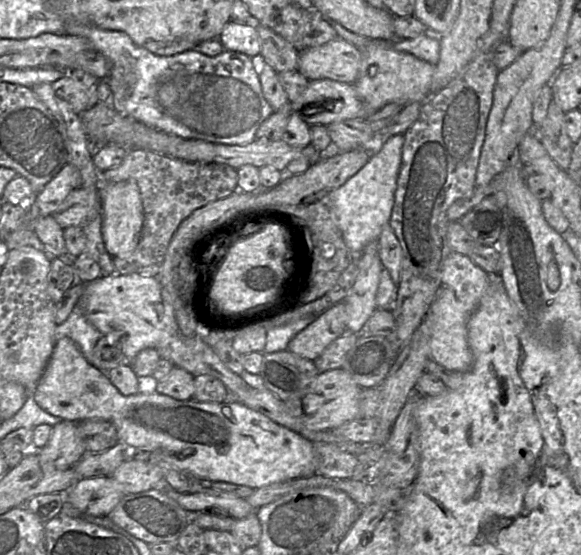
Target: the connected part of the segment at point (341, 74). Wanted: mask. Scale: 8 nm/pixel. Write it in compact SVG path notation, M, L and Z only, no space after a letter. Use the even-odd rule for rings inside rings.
M340 37L299 52L298 71L309 81L329 79L353 84L362 61L360 51Z

